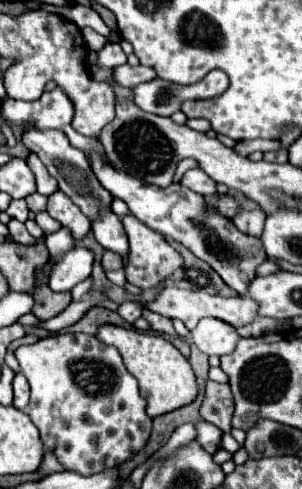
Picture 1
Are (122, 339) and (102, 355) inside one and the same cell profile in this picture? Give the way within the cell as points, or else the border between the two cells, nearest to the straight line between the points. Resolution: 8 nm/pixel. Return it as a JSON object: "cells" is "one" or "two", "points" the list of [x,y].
{"cells":"two","points":[[96,335],[104,344],[118,349],[124,366],[138,381],[140,394],[147,402],[146,412],[152,418]]}

